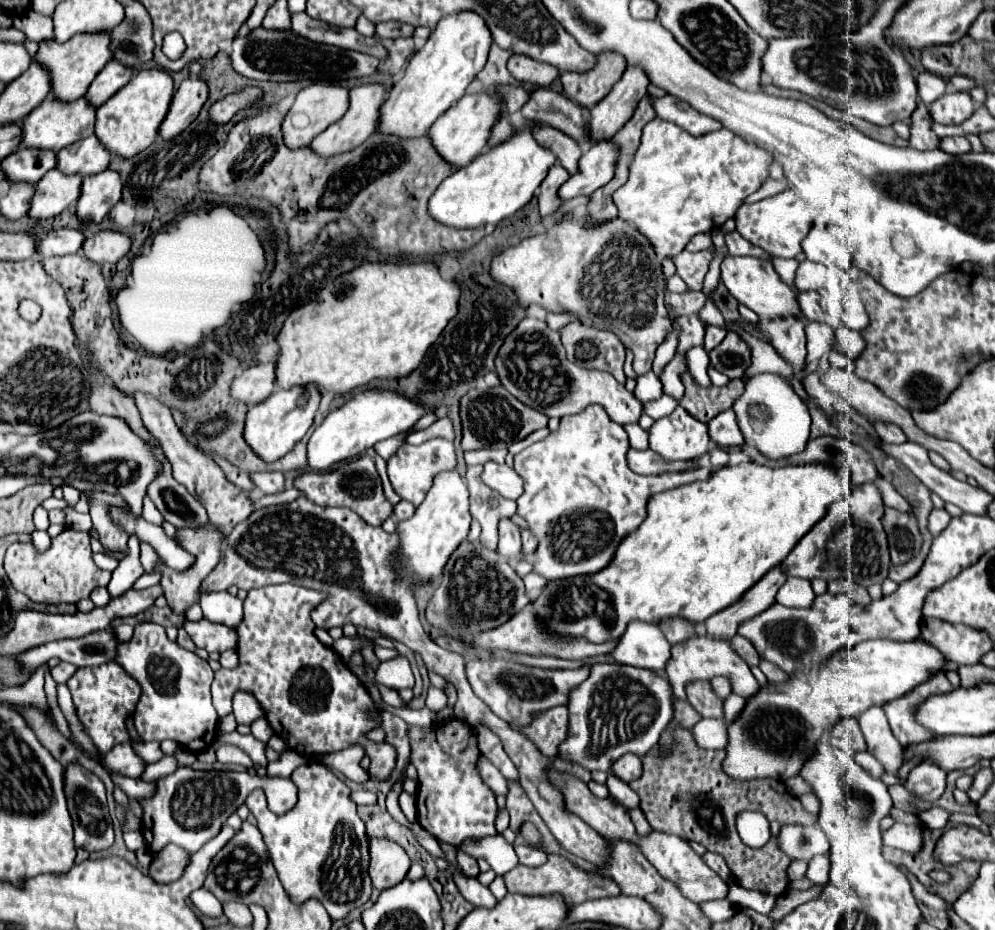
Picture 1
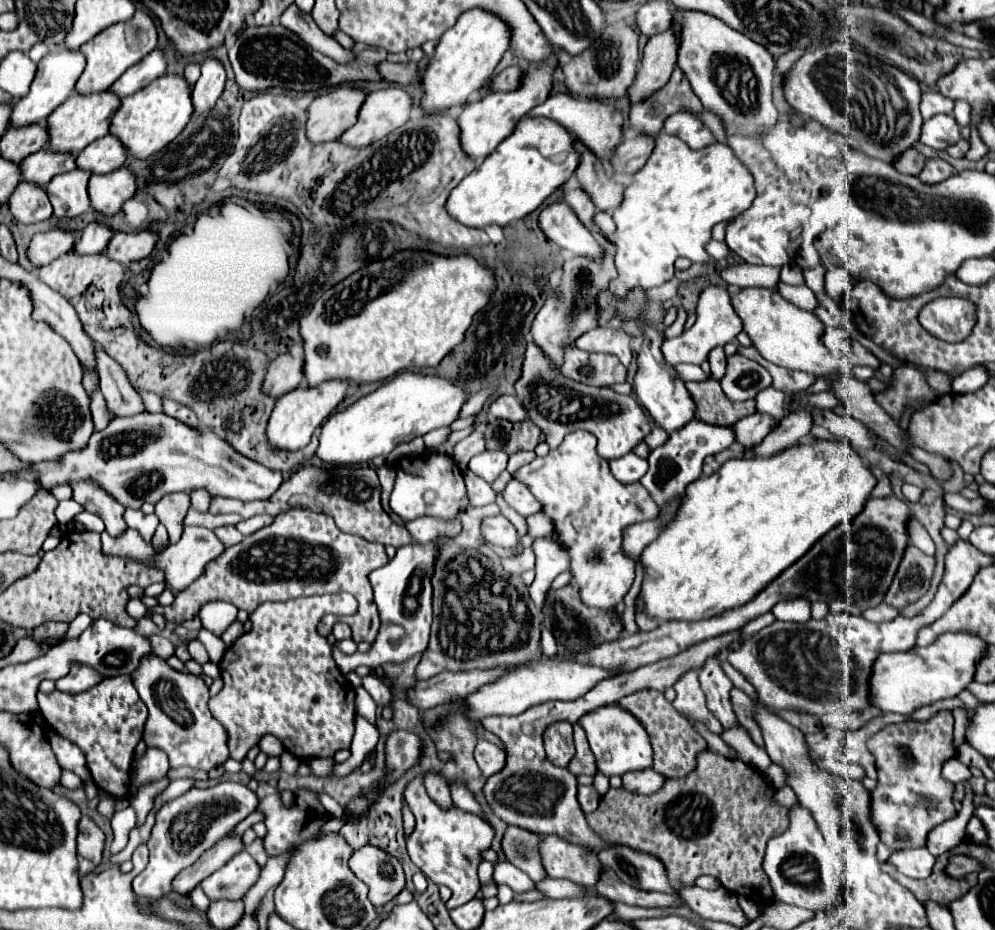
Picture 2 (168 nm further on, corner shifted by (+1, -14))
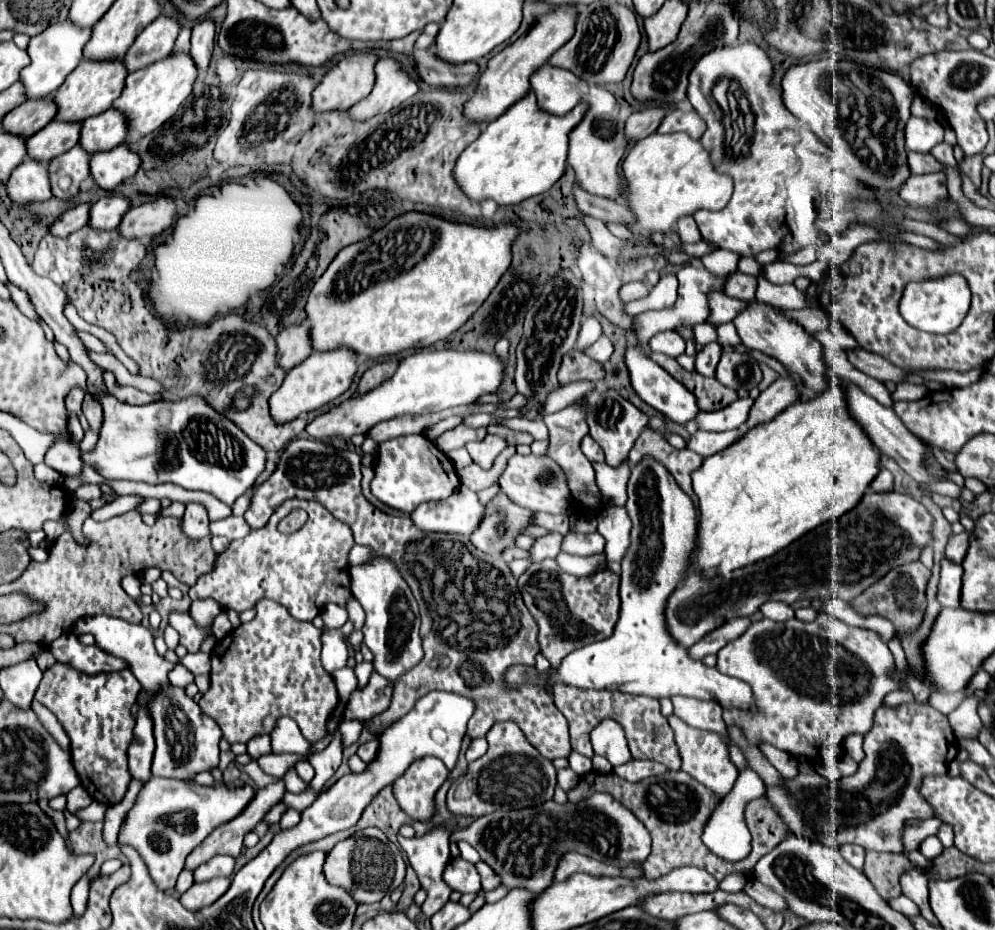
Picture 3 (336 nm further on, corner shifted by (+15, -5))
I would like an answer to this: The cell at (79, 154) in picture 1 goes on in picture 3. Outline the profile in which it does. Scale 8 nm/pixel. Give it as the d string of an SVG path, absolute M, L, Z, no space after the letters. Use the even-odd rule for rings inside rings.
M108 109L98 117L90 117L82 123L80 147L90 155L98 151L110 151L126 141L126 119L116 109Z

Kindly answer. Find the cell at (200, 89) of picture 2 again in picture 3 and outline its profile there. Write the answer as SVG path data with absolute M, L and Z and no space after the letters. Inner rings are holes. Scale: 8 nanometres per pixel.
M202 21L192 27L192 39L190 39L190 57L194 59L194 65L198 73L206 73L210 59L212 59L212 47L214 47L214 23Z

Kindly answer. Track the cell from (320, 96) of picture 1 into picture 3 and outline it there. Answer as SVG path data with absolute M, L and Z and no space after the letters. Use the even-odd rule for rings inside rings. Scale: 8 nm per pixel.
M356 53L352 57L344 57L322 77L320 85L312 91L312 111L326 113L326 111L346 111L366 95L370 95L374 85L374 63L378 61L372 53Z

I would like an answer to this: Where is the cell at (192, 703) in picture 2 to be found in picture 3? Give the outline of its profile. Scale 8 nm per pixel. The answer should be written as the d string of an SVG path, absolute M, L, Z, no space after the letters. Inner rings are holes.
M162 685L156 693L142 689L138 693L138 705L148 707L152 723L154 723L154 739L156 739L156 753L152 763L152 775L158 777L172 777L172 779L192 779L200 771L208 771L210 767L218 765L218 743L222 739L222 731L218 723L204 715L198 703L186 695L182 687L176 685ZM188 729L190 739L182 733Z

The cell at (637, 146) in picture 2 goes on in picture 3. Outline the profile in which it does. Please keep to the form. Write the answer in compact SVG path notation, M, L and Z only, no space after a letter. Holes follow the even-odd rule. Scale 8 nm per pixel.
M648 107L648 109L632 113L624 127L626 141L636 143L636 141L648 137L650 133L654 133L658 129L662 117L664 117L664 111L660 107Z

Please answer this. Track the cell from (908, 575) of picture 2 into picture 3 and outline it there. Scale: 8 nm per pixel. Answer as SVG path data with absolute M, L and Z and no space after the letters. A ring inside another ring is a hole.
M910 561L908 565L900 565L890 569L880 581L876 581L870 589L860 593L860 597L852 599L852 605L860 609L860 613L880 613L888 617L896 625L896 633L912 631L922 621L924 609L926 609L926 583L930 577L930 569L922 565L922 561Z

